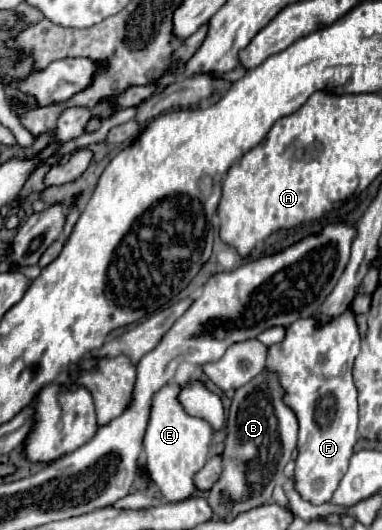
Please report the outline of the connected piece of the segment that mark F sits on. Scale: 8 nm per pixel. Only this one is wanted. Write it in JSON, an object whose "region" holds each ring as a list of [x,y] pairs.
{"region":[[[348,306],[340,316],[330,318],[326,324],[320,324],[316,316],[296,320],[286,326],[286,336],[282,342],[268,348],[266,372],[278,376],[284,390],[284,404],[296,414],[300,432],[298,432],[298,458],[296,458],[296,490],[302,498],[312,504],[324,504],[332,498],[342,476],[346,474],[348,460],[354,452],[358,440],[358,400],[356,386],[352,382],[352,366],[360,352],[360,334],[356,324],[356,314]]]}

